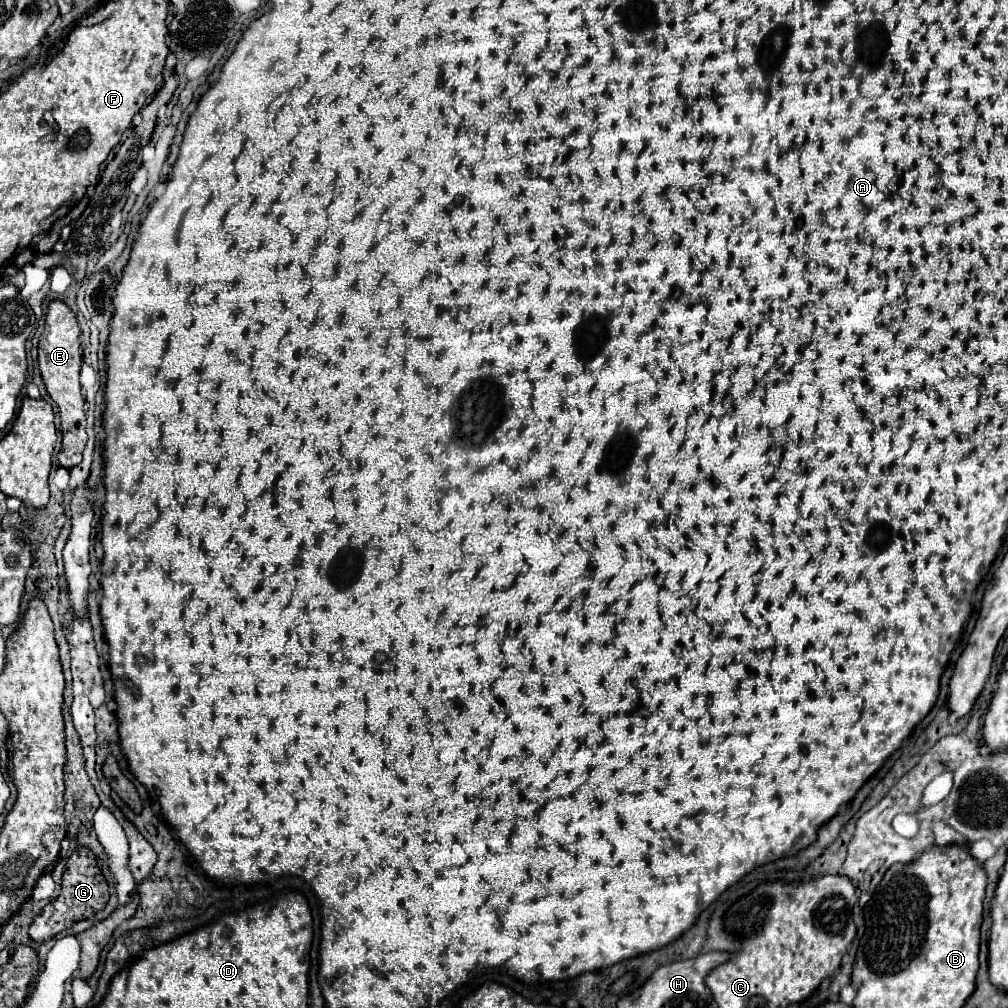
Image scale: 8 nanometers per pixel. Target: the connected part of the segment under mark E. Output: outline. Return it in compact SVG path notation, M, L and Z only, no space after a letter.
M53 300L47 310L45 330L39 338L39 368L41 368L43 382L47 386L47 392L55 400L61 416L63 442L59 452L59 464L63 468L73 468L81 462L81 454L87 442L87 434L85 434L87 404L81 398L81 388L79 388L79 370L81 370L79 334L81 334L81 328L77 324L77 314L65 302Z

